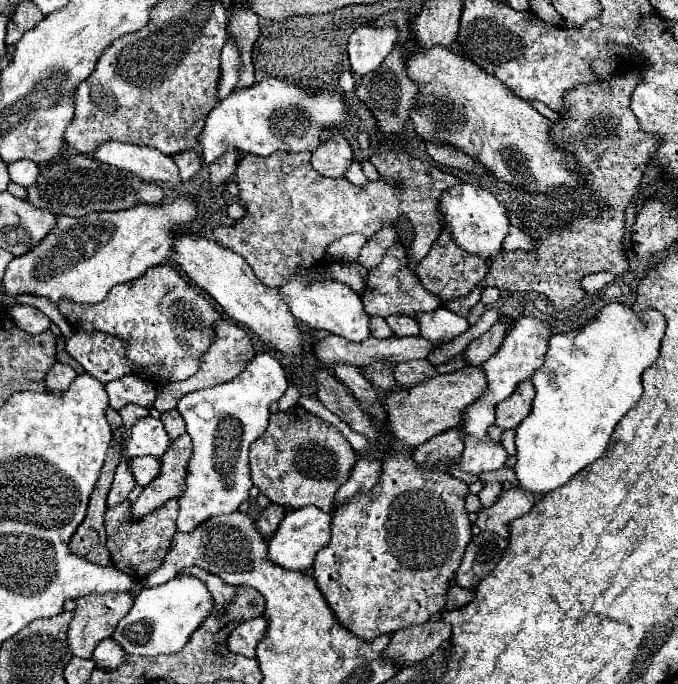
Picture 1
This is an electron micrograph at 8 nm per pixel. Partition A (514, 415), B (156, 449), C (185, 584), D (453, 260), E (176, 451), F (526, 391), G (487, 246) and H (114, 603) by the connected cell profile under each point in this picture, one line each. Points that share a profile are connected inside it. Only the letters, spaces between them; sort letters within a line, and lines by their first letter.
A F
B
C
D
E
G
H

